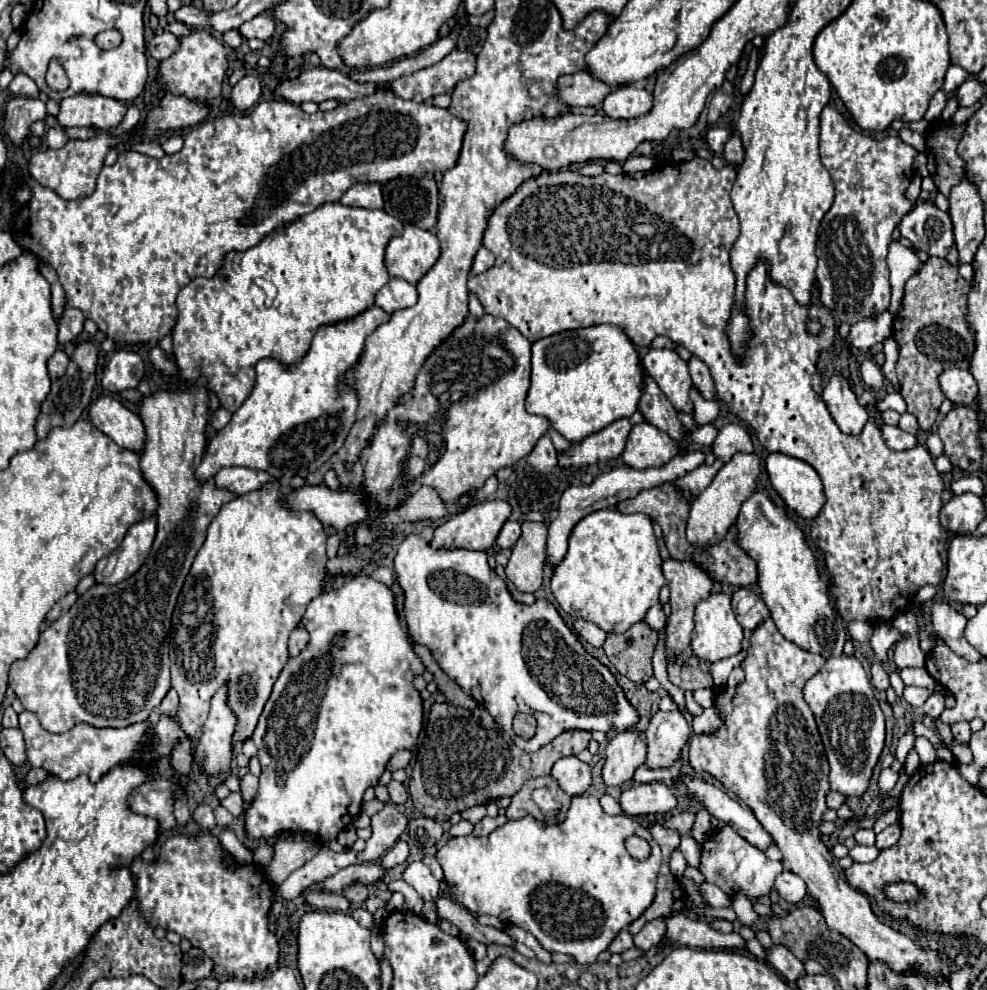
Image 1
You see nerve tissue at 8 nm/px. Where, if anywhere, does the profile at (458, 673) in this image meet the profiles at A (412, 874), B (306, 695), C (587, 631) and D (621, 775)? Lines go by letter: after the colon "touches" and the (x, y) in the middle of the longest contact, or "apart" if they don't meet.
A: apart
B: touches (407, 634)
C: touches (576, 634)
D: touches (625, 729)

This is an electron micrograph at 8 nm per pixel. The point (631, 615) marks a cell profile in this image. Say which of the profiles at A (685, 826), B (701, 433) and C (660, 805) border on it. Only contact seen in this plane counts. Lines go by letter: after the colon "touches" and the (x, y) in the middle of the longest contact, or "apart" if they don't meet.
A: apart
B: apart
C: apart

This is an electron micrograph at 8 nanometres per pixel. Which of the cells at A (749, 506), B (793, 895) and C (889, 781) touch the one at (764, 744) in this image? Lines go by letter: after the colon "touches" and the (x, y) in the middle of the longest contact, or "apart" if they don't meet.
A: touches (792, 641)
B: touches (799, 876)
C: apart

